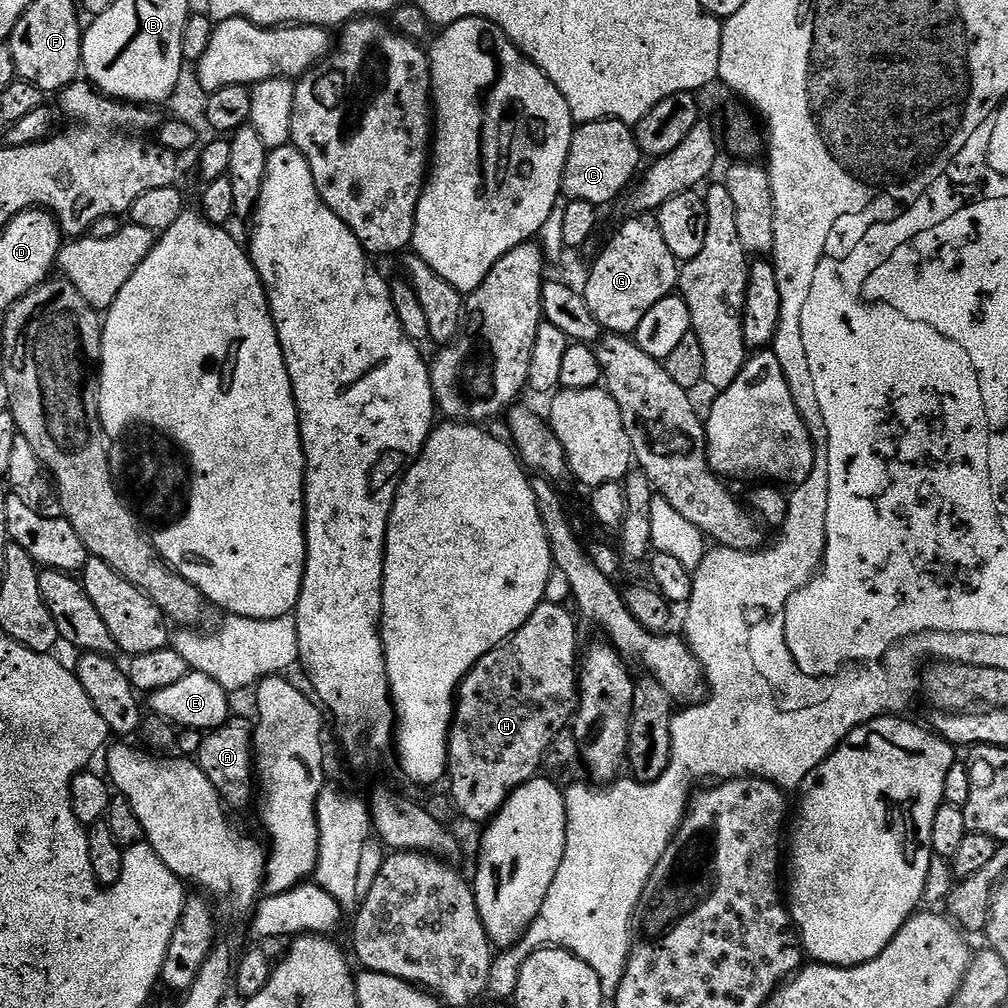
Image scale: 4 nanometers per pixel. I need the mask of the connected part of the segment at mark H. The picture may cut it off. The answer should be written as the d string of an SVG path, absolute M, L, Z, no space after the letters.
M547 602L540 604L534 614L521 628L511 636L506 643L499 644L490 654L483 656L474 667L464 675L464 680L456 693L454 701L454 715L452 717L452 730L448 733L448 774L446 784L452 787L452 800L456 803L456 808L468 820L473 820L479 826L487 825L489 820L494 819L500 812L500 807L510 798L510 794L518 786L522 786L528 780L537 779L541 771L544 755L554 742L554 738L559 732L565 731L573 723L578 707L578 652L576 656L576 647L580 640L576 637L577 617L568 613L569 609L562 604L549 604Z

